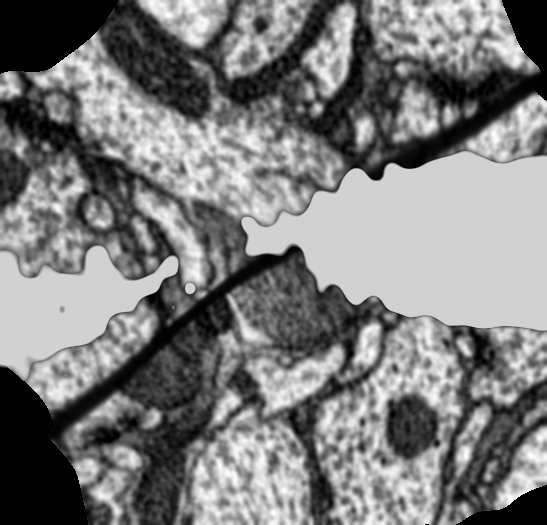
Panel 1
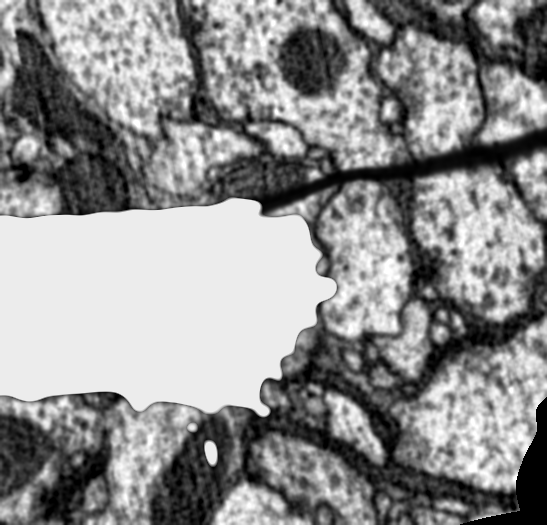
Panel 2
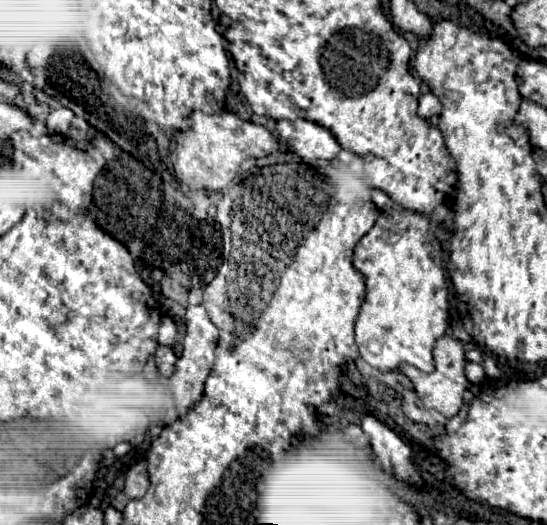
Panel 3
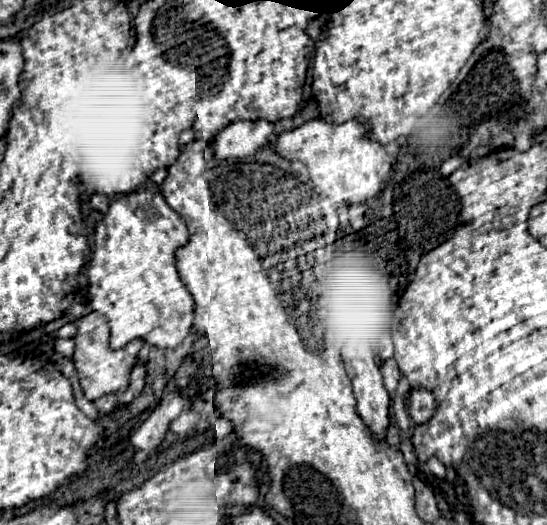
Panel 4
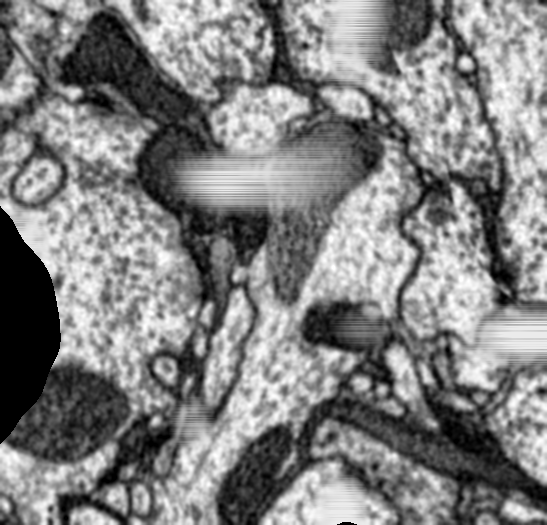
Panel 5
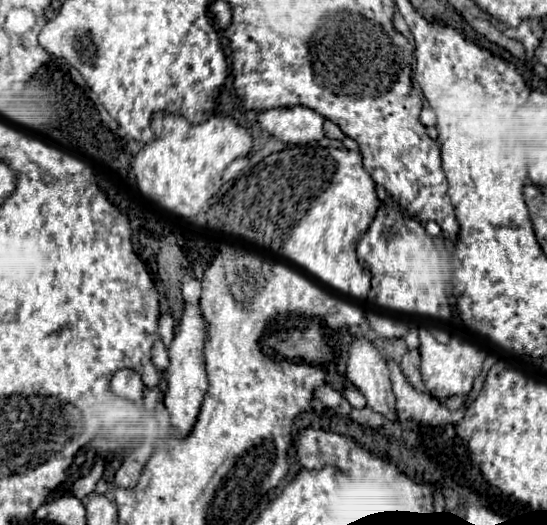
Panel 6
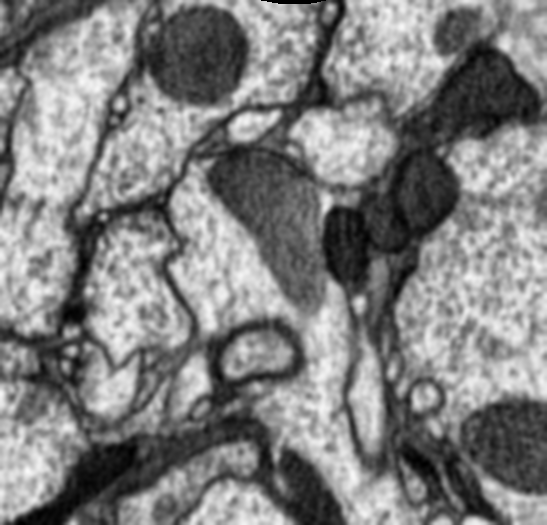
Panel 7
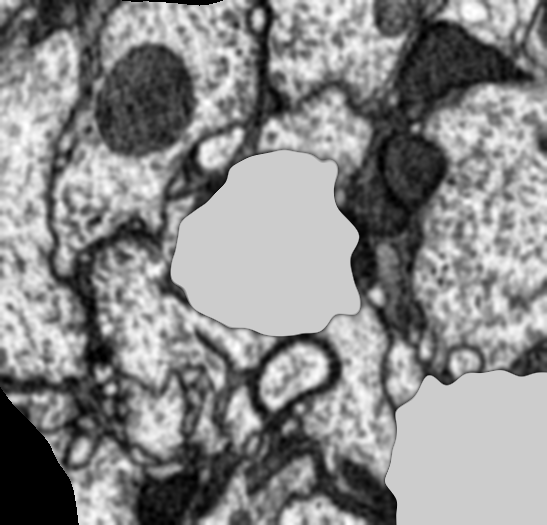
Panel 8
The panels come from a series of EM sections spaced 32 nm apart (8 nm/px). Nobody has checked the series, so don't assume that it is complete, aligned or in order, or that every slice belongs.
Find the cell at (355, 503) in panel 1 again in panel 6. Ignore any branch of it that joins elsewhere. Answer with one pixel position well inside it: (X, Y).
(313, 27)

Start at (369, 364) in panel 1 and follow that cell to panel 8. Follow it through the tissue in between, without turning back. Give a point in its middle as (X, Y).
(215, 153)

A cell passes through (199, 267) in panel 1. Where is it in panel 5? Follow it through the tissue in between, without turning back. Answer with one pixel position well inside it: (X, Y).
(219, 368)

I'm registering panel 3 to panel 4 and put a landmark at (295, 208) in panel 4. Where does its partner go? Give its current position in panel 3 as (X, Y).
(257, 202)

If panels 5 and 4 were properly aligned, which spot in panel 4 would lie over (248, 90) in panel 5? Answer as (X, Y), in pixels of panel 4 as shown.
(347, 128)

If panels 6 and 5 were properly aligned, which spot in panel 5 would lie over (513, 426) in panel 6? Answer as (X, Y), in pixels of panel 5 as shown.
(545, 425)

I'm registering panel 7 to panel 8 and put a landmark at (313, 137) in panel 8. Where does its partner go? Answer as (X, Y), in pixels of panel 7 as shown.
(347, 136)

